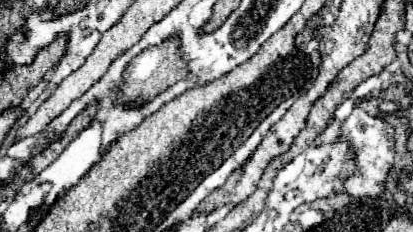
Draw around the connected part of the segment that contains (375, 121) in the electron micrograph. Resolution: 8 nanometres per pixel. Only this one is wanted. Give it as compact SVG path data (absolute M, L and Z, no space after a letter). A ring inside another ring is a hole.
M355 108L353 114L341 124L341 138L349 142L349 148L353 150L353 162L355 162L355 172L343 178L343 188L345 194L353 198L381 198L385 188L385 178L389 170L393 168L395 162L395 130L393 126L385 120L385 110L377 116L369 116L365 110Z

